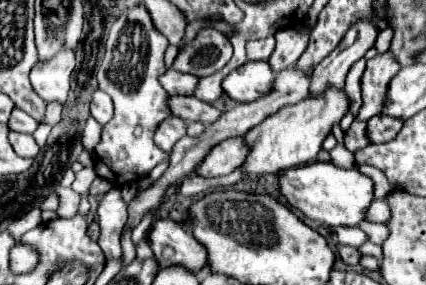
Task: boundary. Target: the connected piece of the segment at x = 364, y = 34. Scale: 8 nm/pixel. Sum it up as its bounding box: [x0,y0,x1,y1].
[310,20,378,96]

